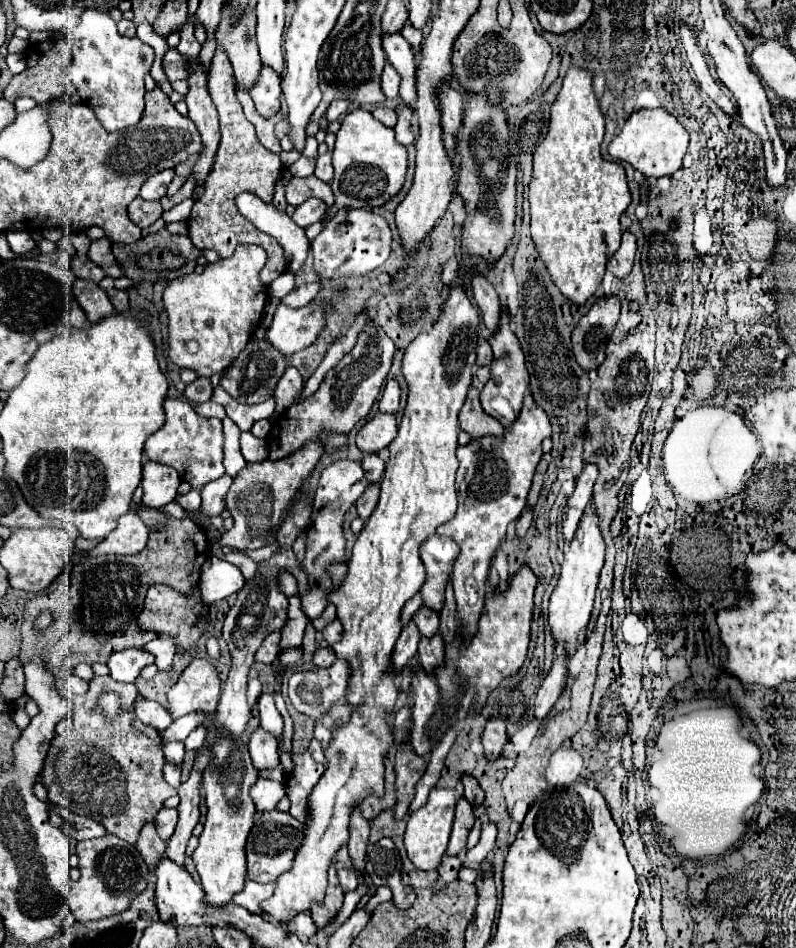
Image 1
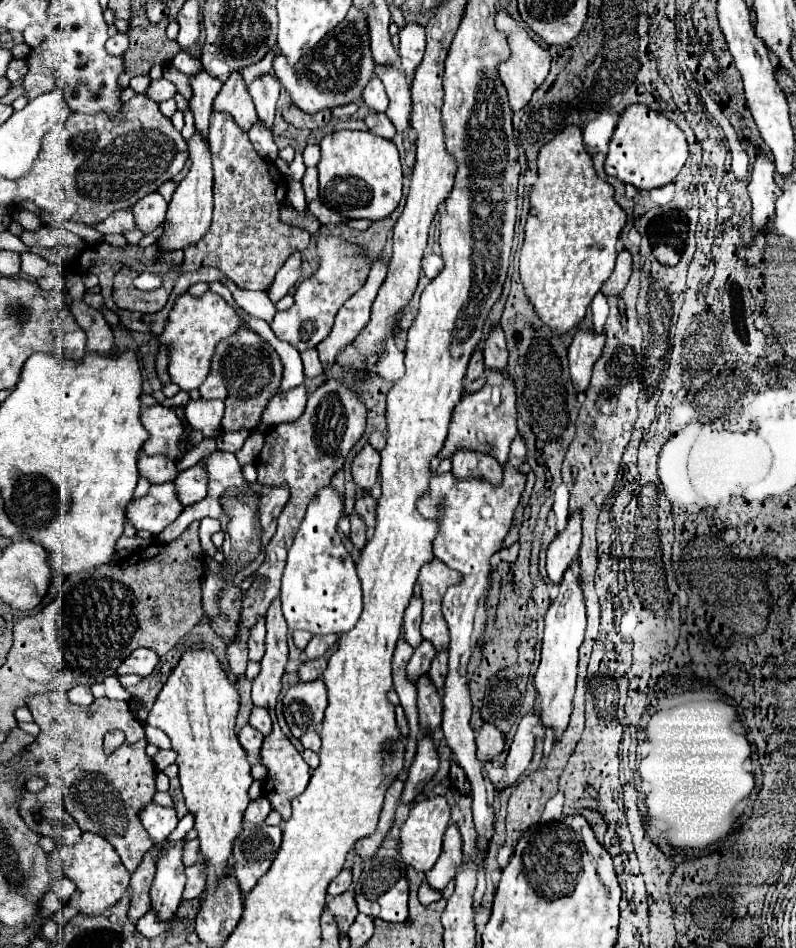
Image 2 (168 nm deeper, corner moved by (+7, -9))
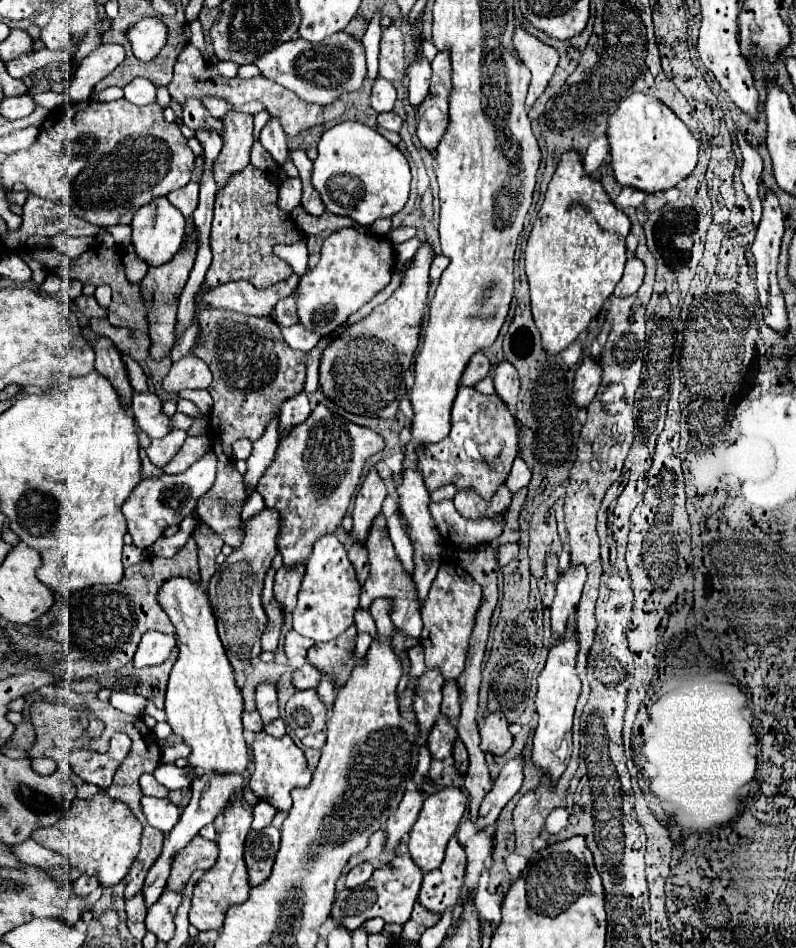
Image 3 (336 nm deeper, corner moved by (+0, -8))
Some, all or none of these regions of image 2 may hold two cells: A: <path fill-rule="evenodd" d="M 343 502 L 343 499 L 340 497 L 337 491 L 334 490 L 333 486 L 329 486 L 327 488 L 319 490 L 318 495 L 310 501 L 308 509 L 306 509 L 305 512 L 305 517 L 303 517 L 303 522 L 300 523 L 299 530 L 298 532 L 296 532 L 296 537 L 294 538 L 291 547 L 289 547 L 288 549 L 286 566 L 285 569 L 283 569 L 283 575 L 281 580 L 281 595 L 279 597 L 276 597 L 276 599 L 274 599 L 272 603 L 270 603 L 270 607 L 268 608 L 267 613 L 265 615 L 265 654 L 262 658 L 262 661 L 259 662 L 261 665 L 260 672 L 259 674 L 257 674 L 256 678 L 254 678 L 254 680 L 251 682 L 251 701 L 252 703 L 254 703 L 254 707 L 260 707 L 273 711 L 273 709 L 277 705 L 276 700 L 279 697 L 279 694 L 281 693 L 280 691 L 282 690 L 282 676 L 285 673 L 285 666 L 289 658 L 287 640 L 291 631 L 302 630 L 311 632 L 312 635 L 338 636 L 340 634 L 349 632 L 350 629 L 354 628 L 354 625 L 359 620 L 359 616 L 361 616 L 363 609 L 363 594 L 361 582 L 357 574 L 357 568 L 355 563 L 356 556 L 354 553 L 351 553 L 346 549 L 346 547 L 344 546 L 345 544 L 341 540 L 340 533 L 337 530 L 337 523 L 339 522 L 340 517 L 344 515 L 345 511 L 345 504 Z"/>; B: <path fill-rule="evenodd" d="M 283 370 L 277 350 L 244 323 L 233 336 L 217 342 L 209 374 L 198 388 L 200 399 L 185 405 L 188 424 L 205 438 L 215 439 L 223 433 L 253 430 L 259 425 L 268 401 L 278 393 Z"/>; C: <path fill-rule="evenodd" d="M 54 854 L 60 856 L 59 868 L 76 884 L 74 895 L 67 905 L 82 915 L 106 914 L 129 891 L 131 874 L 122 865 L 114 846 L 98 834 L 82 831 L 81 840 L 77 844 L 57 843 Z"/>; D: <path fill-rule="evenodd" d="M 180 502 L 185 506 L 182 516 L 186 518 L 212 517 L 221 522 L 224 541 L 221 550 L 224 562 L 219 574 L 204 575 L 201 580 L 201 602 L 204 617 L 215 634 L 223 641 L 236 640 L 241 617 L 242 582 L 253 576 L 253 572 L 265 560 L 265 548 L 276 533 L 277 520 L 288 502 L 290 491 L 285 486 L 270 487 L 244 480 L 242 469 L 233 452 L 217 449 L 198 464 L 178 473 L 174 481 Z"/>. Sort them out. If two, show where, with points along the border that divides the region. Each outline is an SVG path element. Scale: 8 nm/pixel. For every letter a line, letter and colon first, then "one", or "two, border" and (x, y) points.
A: two, border (280, 596), (282, 615), (290, 631)
B: two, border (201, 397), (205, 399), (219, 399), (223, 404), (220, 420), (223, 432)
C: one
D: two, border (198, 464), (206, 472), (206, 494), (201, 499), (185, 507)

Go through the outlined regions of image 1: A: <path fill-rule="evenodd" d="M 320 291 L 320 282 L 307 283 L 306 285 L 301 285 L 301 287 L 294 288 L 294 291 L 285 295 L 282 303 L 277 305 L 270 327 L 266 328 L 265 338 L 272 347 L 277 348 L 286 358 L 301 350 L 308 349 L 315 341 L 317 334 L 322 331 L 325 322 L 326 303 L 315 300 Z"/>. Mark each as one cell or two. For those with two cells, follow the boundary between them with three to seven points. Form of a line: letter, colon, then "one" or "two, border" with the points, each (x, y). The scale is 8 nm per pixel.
A: two, border (315, 300), (296, 308), (282, 303)

